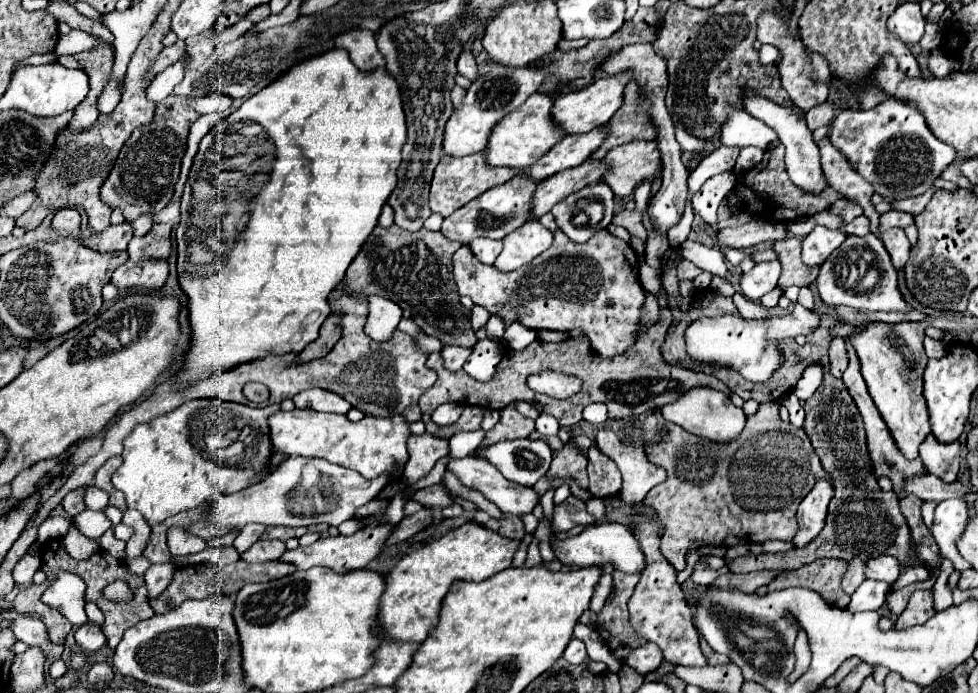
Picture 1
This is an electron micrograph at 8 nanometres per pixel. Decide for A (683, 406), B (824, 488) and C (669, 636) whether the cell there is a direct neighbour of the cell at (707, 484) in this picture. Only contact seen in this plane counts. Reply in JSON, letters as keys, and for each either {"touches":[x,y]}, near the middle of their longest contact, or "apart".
{"A":{"touches":[708,438]},"B":{"touches":[802,500]},"C":{"touches":[659,546]}}

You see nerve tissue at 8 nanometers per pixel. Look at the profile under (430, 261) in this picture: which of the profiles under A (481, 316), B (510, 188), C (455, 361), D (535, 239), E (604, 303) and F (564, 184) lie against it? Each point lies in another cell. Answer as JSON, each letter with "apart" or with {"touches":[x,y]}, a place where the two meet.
{"A":{"touches":[470,323]},"B":{"touches":[449,238]},"C":{"touches":[458,345]},"D":"apart","E":{"touches":[452,272]},"F":"apart"}

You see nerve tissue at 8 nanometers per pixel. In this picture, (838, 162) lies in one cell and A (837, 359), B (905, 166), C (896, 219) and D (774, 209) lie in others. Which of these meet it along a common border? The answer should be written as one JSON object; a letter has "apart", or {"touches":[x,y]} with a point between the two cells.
{"A":"apart","B":{"touches":[850,163]},"C":{"touches":[878,225]},"D":{"touches":[837,190]}}

